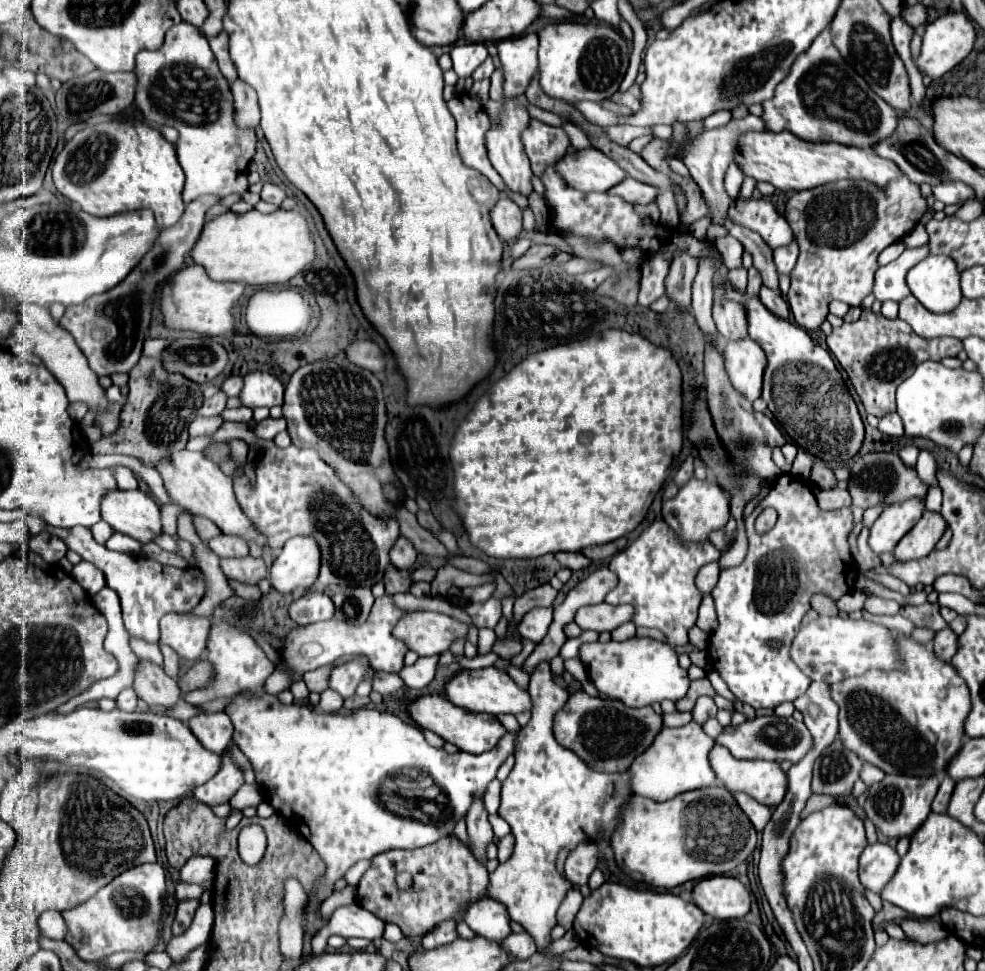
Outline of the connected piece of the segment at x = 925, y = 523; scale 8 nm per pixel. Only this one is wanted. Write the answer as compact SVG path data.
M924 510L918 524L894 548L894 558L898 562L906 562L912 558L928 556L936 548L936 544L942 538L946 528L948 528L948 524L940 512Z

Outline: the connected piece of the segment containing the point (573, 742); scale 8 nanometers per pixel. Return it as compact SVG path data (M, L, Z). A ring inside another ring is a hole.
M574 692L568 704L556 716L554 736L558 744L576 752L576 756L598 772L626 772L632 766L632 760L652 746L662 728L662 714L656 714L652 706L628 708L618 700Z

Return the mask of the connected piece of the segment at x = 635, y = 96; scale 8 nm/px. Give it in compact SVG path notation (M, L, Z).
M632 86L626 92L616 92L610 100L622 106L628 106L632 112L636 112L636 108L640 108L640 88Z

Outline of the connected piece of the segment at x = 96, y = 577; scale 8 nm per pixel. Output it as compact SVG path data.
M80 562L78 566L74 566L72 568L72 572L70 572L70 576L74 578L74 580L78 580L78 584L90 594L90 596L94 596L96 592L100 592L106 584L104 584L104 576L100 576L100 570L98 568L92 568L92 564L88 564L88 562Z

